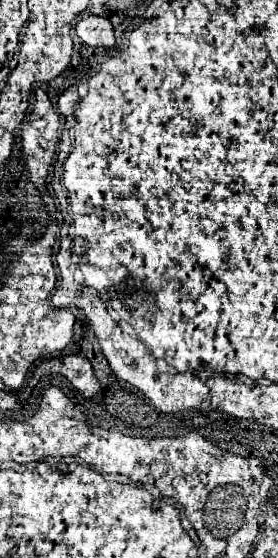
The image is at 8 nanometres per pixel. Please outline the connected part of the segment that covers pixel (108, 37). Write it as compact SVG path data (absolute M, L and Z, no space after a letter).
M87 17L87 19L81 19L75 25L75 33L79 35L79 39L85 45L111 47L115 43L113 25L111 25L109 19L103 19L103 17Z

